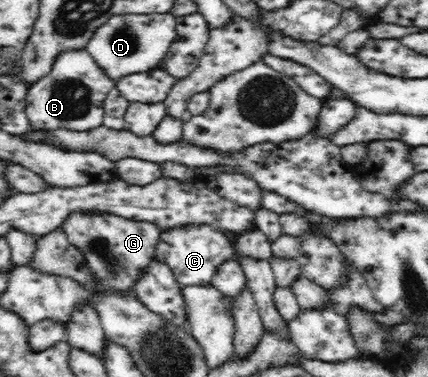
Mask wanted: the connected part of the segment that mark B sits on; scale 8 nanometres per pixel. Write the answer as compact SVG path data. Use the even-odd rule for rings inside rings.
M86 49L65 50L57 56L48 76L35 82L27 92L25 115L31 130L49 131L67 129L87 131L103 125L103 101L116 87L105 72L99 68Z

